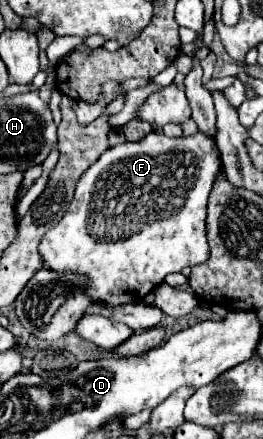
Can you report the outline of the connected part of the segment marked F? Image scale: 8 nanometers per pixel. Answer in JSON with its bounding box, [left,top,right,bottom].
[39,132,221,306]

